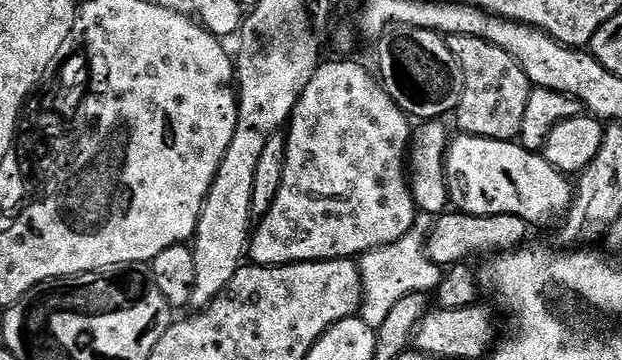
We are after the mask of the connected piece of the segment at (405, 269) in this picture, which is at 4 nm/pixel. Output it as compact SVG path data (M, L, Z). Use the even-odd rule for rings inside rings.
M413 227L402 239L384 245L381 249L371 249L359 258L360 274L364 280L362 316L372 329L379 330L380 325L399 310L396 308L400 301L406 300L411 293L439 289L442 269L428 257L425 242L425 234L420 234L419 228Z

